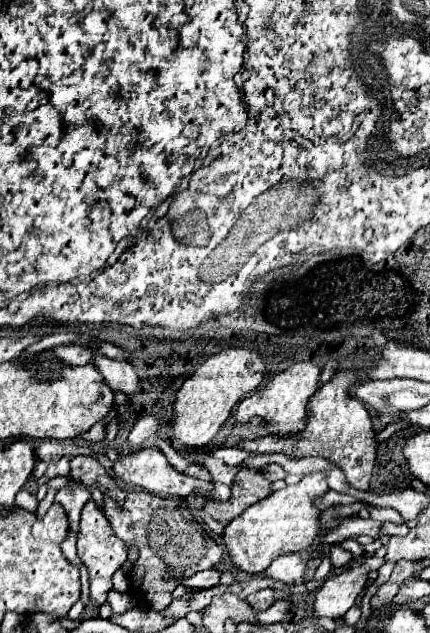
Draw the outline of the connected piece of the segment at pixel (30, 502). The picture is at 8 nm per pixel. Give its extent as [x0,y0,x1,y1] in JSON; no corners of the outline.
[16,490,38,512]

